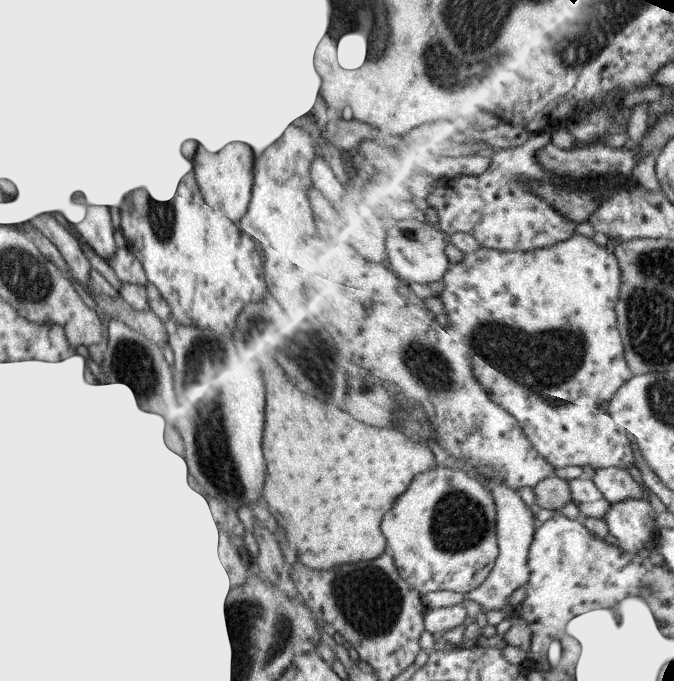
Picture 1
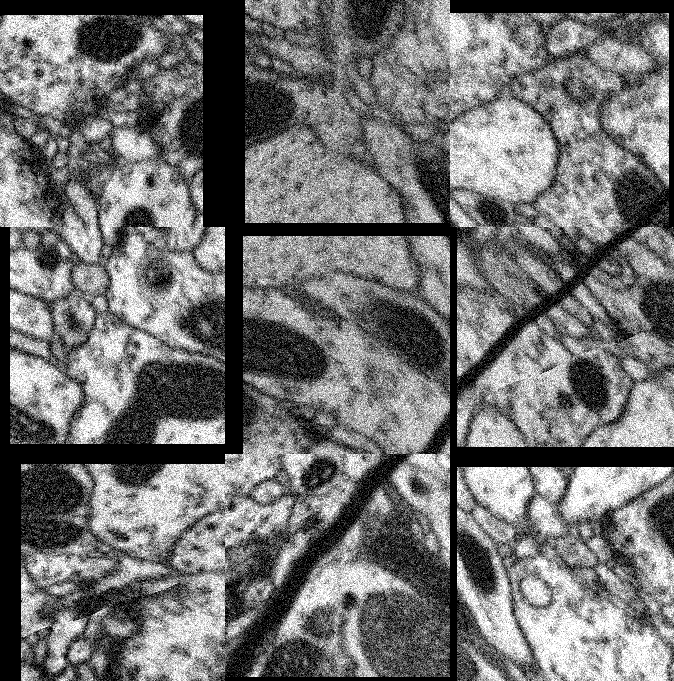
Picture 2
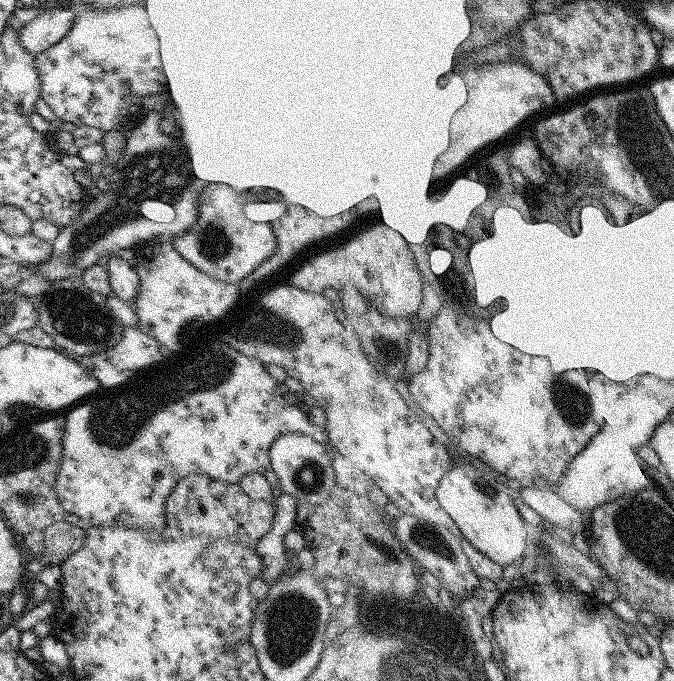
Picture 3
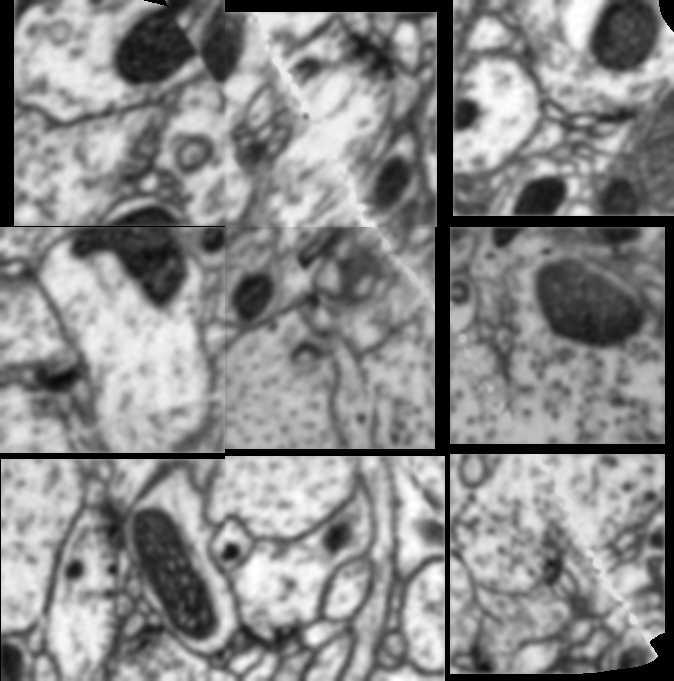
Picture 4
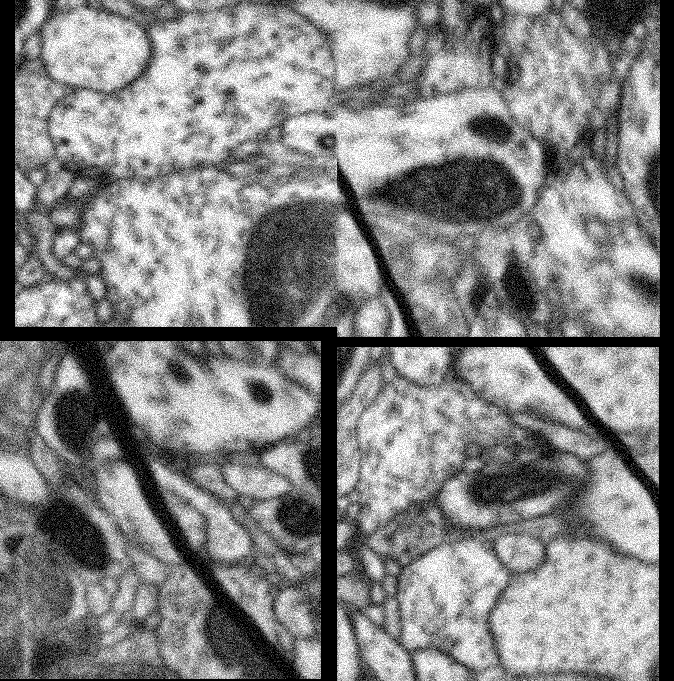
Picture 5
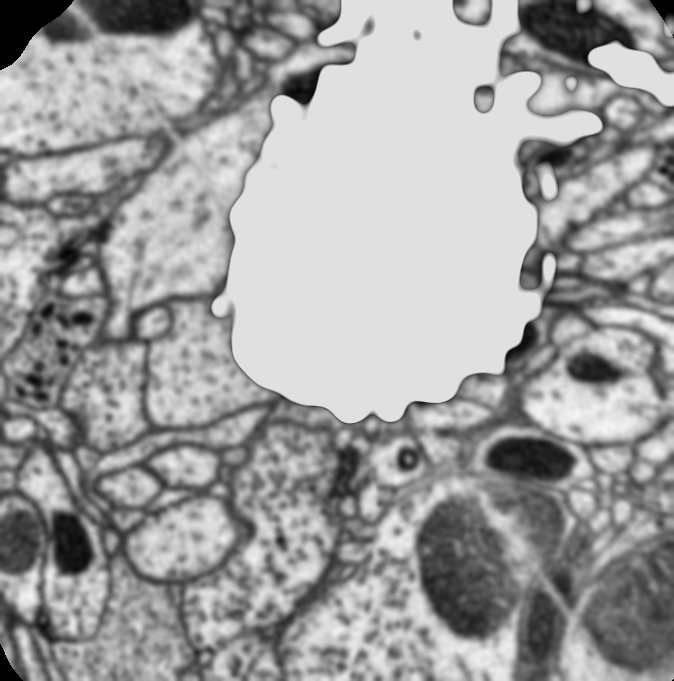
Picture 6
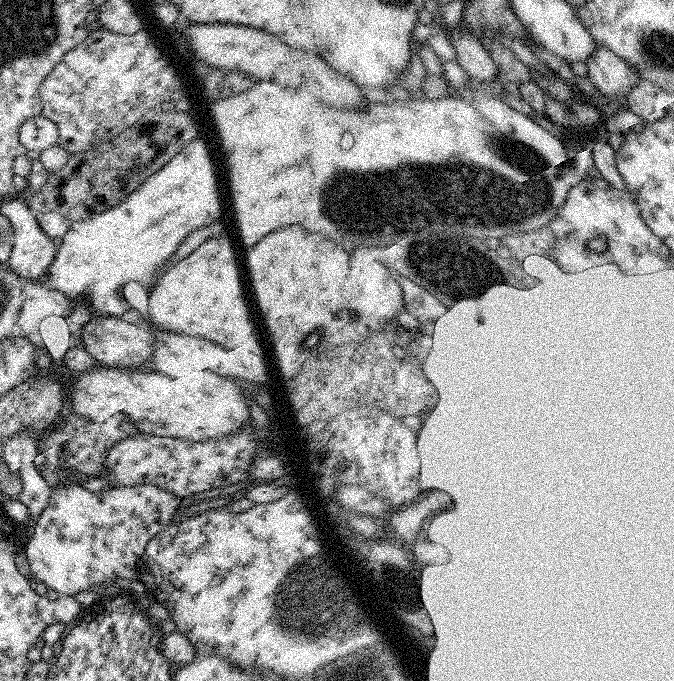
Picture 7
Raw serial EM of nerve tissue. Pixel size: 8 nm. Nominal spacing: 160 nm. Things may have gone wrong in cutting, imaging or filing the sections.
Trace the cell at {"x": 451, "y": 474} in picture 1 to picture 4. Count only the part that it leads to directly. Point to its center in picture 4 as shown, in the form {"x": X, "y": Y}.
{"x": 226, "y": 541}

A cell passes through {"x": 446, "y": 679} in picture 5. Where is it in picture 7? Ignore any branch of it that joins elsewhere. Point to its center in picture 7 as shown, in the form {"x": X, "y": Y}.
{"x": 195, "y": 362}

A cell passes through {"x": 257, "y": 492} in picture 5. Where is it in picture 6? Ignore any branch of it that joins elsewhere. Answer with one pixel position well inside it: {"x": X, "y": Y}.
{"x": 621, "y": 265}

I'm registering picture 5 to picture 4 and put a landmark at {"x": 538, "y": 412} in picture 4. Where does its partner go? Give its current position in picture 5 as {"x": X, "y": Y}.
{"x": 193, "y": 195}

